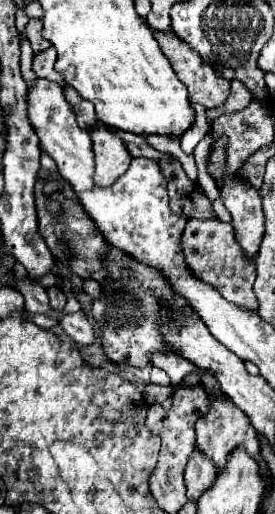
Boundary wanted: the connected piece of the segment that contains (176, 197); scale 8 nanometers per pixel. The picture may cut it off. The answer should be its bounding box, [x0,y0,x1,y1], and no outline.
[160,159,214,219]

